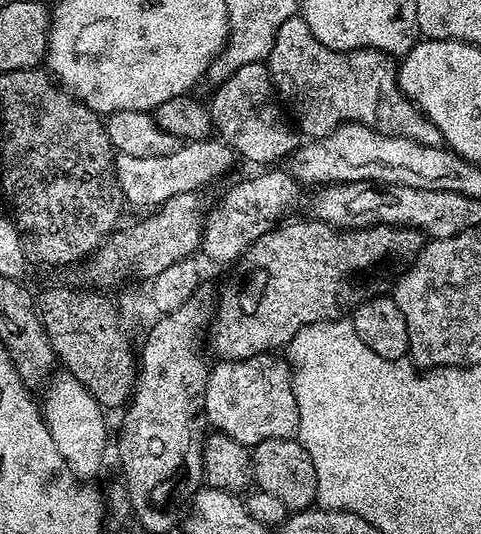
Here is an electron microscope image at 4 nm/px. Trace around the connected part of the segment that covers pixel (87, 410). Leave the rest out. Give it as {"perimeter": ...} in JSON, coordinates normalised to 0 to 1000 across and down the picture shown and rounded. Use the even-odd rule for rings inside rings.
{"perimeter":[[[143,699],[110,700],[100,732],[100,757],[89,757],[91,787],[104,803],[108,830],[121,833],[121,848],[137,871],[168,901],[191,901],[208,882],[208,865],[216,860],[216,843],[227,843],[225,792],[216,787],[218,764],[208,760],[179,721]]]}

